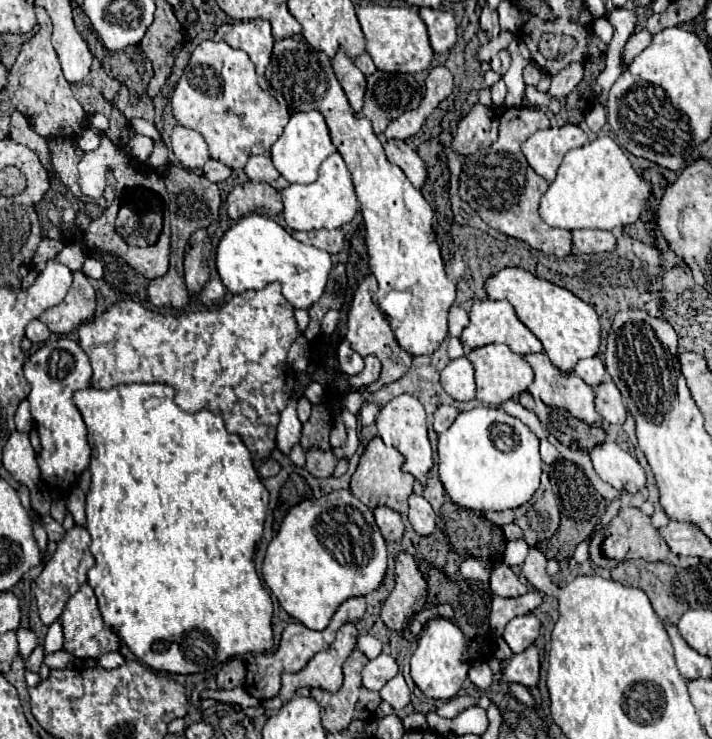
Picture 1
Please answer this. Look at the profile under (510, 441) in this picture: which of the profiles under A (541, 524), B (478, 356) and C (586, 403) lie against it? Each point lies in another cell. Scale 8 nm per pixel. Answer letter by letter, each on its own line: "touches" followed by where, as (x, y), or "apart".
A: touches (534, 493)
B: touches (491, 405)
C: apart

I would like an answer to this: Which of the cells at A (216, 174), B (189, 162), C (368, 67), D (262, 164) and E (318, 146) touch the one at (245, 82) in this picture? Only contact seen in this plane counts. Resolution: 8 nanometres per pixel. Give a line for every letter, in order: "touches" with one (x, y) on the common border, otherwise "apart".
A: touches (223, 164)
B: touches (199, 134)
C: apart
D: touches (254, 154)
E: touches (279, 135)

